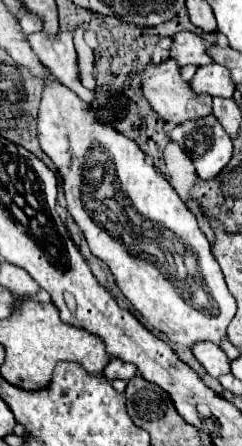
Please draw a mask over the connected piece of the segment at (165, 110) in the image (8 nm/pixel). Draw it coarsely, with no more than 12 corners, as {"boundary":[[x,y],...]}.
{"boundary":[[172,58],[150,64],[142,90],[164,122],[212,114],[212,98],[194,94]]}

